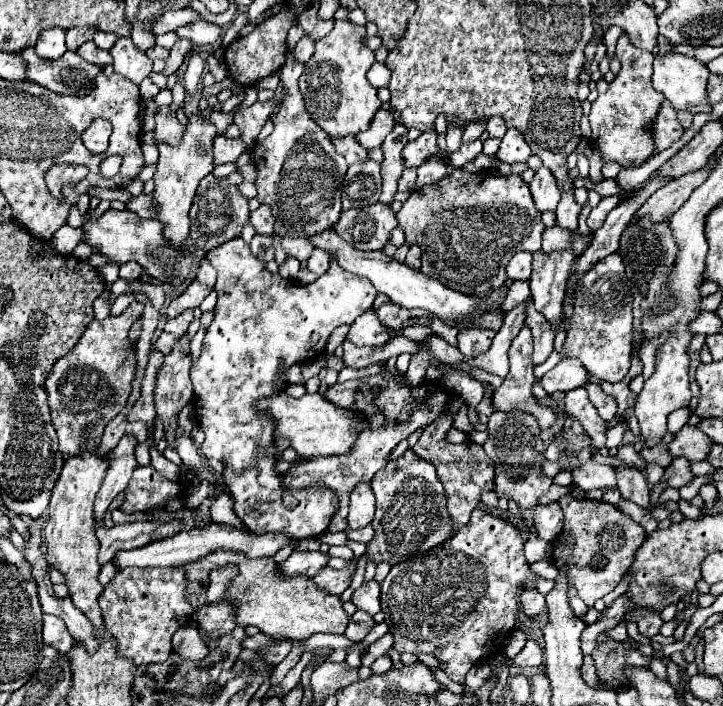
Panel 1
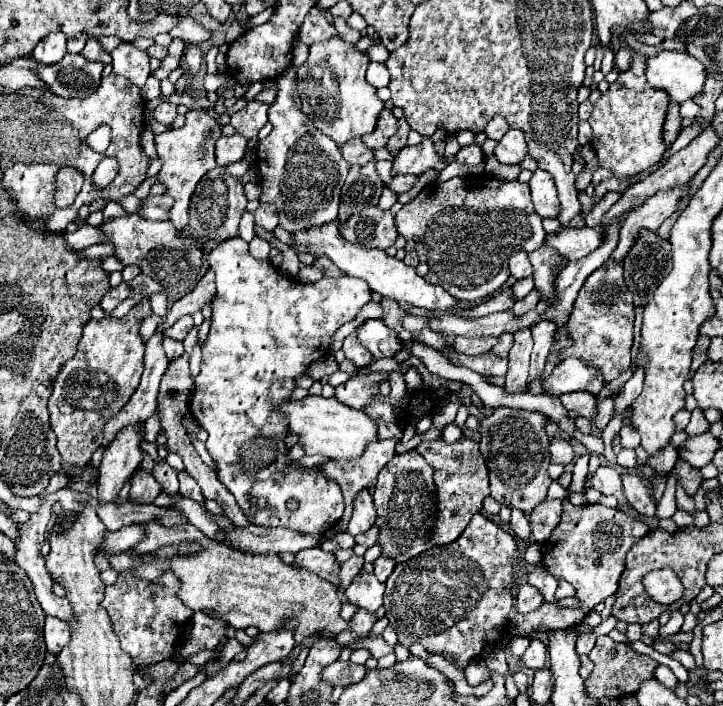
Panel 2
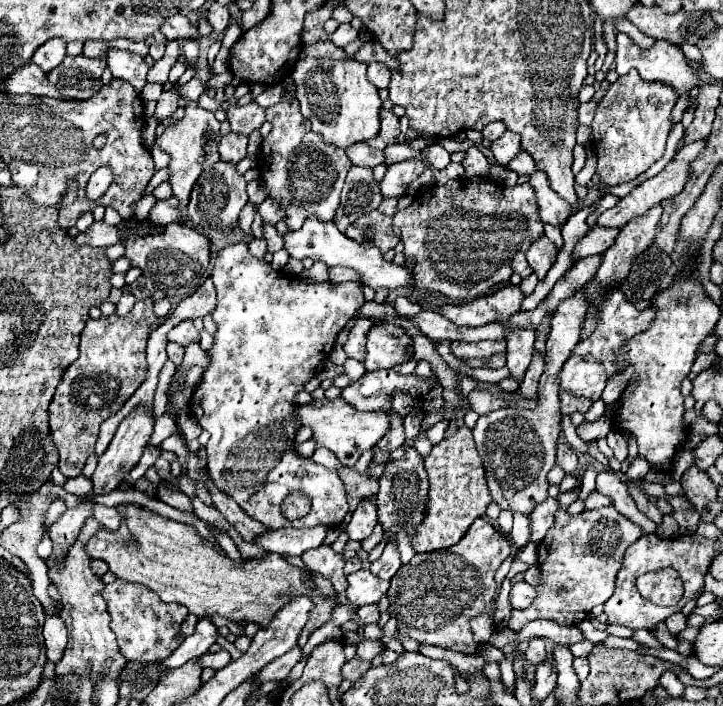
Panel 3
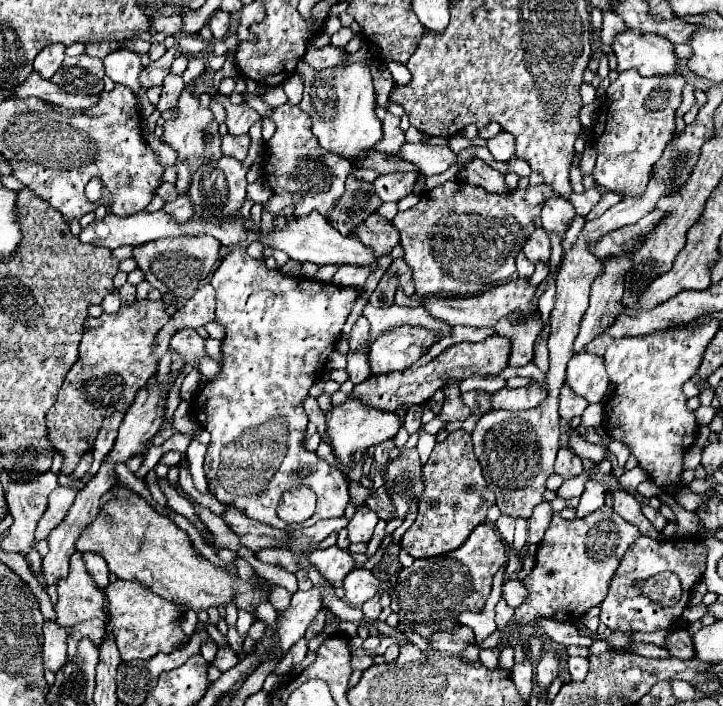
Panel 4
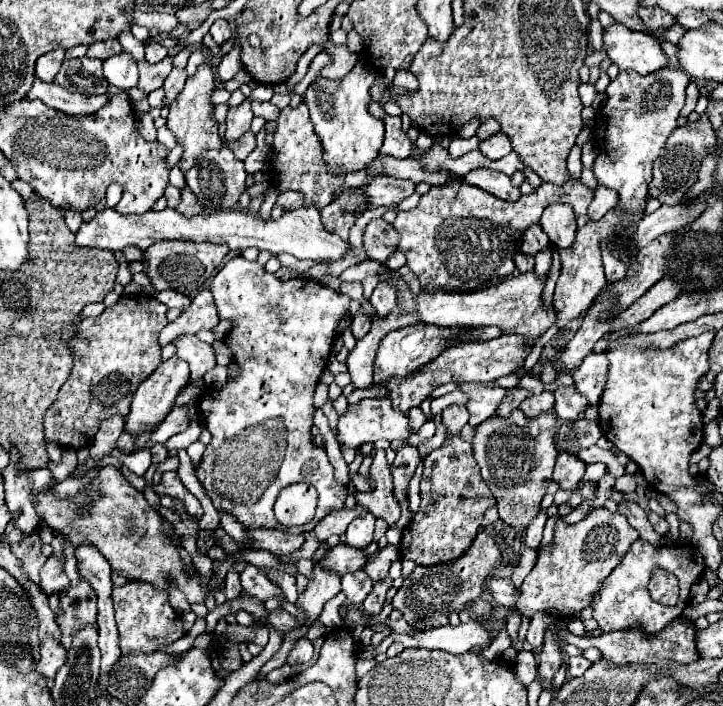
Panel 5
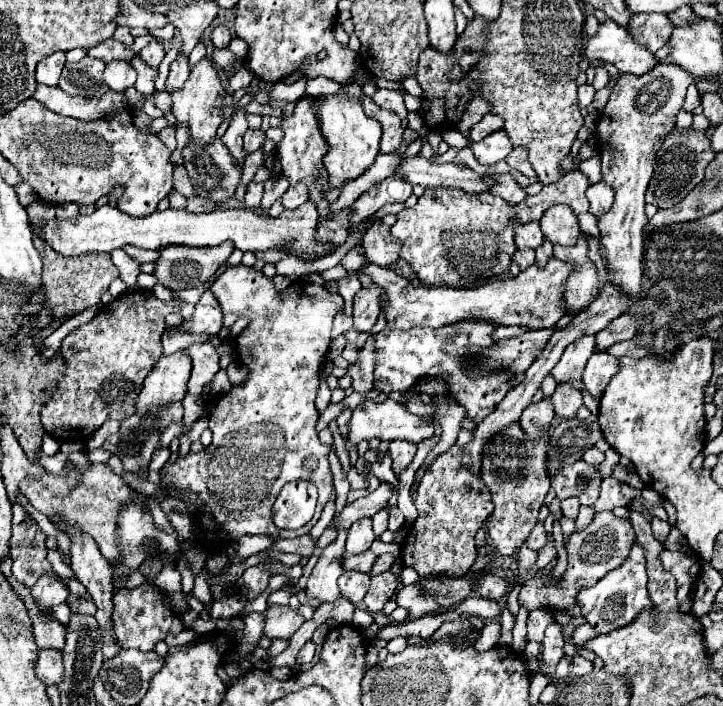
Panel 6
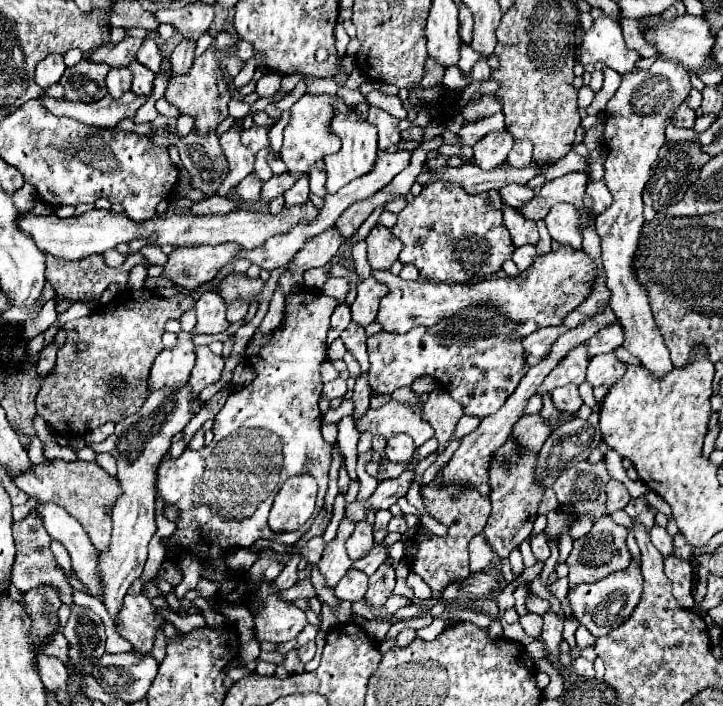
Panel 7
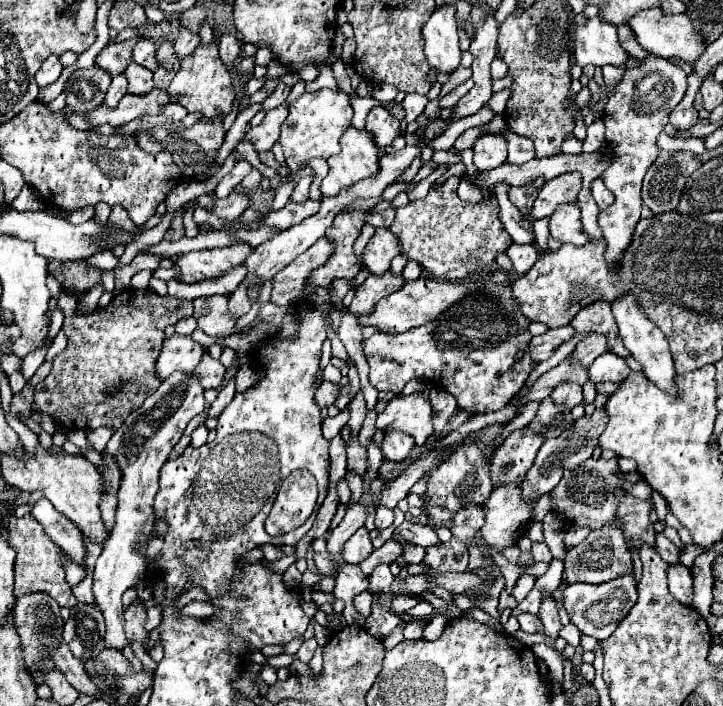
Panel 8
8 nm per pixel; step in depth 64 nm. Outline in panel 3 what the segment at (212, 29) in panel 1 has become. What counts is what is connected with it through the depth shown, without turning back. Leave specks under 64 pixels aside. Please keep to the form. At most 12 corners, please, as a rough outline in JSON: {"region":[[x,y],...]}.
{"region":[[186,16],[166,18],[162,32],[168,40],[196,38],[198,28]]}

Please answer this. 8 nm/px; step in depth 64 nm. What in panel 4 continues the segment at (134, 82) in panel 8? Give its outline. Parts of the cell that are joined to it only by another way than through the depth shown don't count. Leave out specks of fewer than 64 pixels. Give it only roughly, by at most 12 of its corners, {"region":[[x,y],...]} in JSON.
{"region":[[176,50],[150,62],[140,76],[142,88],[162,86]]}

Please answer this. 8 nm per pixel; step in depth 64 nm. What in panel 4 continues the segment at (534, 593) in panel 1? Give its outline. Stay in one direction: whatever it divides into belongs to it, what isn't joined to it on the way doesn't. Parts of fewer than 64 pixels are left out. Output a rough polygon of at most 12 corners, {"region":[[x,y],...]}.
{"region":[[504,580],[502,598],[518,608],[526,598],[526,588],[518,580]]}

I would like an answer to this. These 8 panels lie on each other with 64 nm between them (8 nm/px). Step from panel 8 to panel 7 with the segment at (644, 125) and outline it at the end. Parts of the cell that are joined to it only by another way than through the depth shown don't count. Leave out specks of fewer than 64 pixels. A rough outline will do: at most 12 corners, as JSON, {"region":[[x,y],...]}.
{"region":[[658,58],[606,106],[596,216],[622,346],[664,378],[674,366],[632,268],[664,128],[690,74]]}

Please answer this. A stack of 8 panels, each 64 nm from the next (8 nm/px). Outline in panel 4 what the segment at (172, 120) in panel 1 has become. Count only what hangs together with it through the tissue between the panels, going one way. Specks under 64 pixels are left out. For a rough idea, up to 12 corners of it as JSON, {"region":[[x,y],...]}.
{"region":[[168,74],[158,110],[172,110],[184,90],[182,76]]}

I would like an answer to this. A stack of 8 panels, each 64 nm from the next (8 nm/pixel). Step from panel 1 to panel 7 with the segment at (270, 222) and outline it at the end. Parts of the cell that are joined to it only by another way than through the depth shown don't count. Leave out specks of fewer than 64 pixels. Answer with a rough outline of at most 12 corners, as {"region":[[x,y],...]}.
{"region":[[308,176],[284,192],[286,206],[308,200]]}

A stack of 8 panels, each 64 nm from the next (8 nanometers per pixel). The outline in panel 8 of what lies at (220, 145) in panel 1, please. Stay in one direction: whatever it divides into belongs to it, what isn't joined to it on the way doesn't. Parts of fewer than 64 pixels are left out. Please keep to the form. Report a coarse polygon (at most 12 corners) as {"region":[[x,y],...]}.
{"region":[[286,104],[268,110],[258,126],[246,132],[256,150],[270,150],[280,124],[288,116]]}

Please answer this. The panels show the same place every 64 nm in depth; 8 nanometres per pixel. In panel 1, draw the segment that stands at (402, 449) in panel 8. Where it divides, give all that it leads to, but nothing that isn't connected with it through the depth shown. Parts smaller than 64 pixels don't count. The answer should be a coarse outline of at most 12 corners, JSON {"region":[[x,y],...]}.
{"region":[[412,450],[370,486],[366,554],[394,566],[438,546],[452,522],[430,462]]}

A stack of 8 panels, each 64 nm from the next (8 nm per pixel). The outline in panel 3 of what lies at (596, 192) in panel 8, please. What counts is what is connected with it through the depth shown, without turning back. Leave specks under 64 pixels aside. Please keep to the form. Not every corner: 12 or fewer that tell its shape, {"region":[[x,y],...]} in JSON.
{"region":[[606,194],[598,206],[588,214],[588,226],[608,208],[616,206],[618,196]]}

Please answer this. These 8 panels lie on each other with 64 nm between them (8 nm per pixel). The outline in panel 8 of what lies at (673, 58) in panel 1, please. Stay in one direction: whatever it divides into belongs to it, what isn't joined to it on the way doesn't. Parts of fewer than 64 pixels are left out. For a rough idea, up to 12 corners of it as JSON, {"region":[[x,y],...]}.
{"region":[[590,18],[574,26],[578,66],[626,62],[616,26]]}

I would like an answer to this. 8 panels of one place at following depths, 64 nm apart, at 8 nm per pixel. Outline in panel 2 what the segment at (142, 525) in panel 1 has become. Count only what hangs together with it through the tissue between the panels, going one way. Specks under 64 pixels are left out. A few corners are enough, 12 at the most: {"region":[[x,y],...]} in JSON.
{"region":[[140,526],[106,532],[102,552],[94,564],[100,572],[110,567],[110,554],[128,550],[144,538]]}

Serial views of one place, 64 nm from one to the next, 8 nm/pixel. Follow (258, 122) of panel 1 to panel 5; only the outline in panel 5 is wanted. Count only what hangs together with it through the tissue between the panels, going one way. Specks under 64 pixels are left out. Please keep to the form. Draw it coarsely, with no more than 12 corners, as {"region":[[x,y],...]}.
{"region":[[250,102],[230,108],[224,140],[238,140],[250,130]]}

